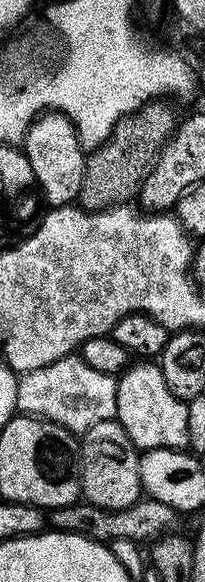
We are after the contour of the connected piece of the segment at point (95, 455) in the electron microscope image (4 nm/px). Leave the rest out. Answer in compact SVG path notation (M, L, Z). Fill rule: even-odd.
M115 418L95 422L91 430L80 437L81 442L81 494L88 503L107 510L123 510L142 499L139 478L139 449L131 442L127 430Z

